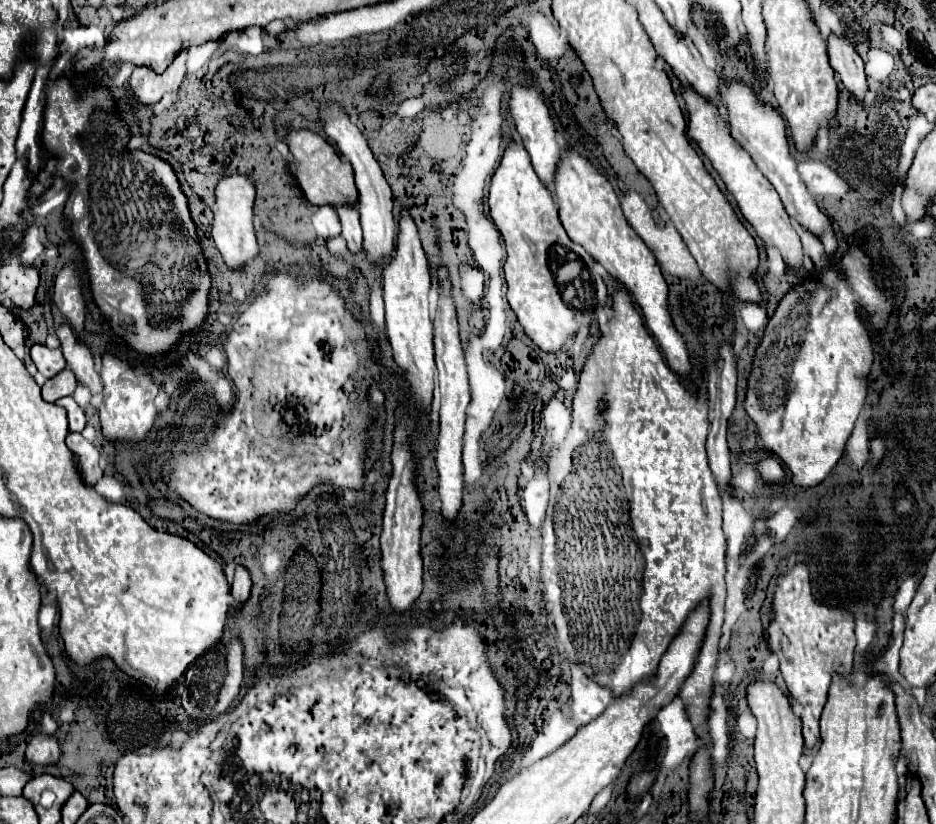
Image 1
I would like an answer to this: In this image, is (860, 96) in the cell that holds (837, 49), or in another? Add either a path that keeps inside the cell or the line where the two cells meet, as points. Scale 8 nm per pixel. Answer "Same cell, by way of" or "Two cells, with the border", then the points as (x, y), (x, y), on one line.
Same cell, by way of (844, 70)

